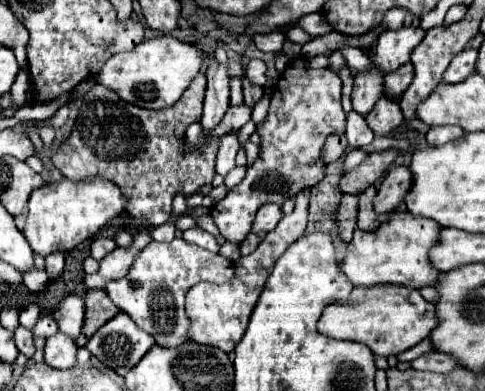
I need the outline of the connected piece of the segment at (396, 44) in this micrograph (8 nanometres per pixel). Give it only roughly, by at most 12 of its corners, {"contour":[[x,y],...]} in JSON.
{"contour":[[386,30],[376,42],[374,62],[384,72],[410,62],[426,30]]}

